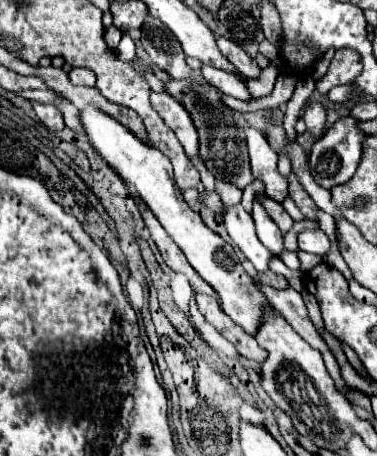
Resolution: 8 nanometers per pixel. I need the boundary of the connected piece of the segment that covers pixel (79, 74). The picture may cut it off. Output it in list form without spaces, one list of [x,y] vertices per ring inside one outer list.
[[[72,69],[70,73],[70,81],[74,83],[74,85],[84,85],[84,87],[94,87],[94,83],[96,83],[96,77],[94,77],[94,73],[90,71],[90,69]]]

